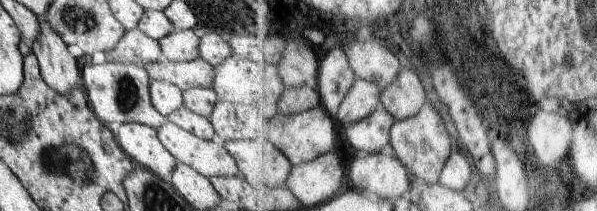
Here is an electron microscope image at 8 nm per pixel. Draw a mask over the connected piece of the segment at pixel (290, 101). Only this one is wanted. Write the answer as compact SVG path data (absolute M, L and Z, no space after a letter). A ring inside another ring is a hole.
M316 84L292 87L283 96L279 112L285 115L305 113L324 104L323 94Z

